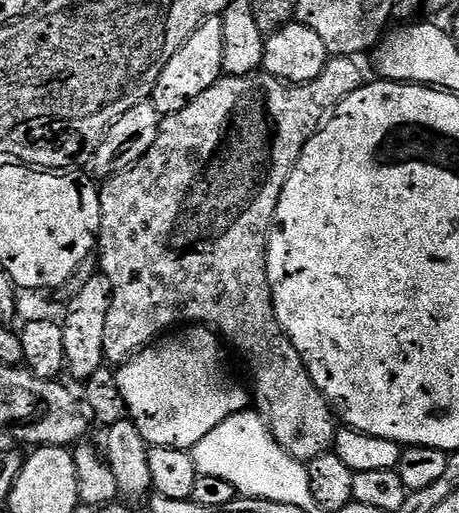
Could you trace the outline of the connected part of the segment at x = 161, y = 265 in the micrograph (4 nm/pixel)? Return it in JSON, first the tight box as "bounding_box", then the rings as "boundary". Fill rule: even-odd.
{"bounding_box":[96,57,364,464],"boundary":[[[332,57],[324,65],[324,73],[320,73],[320,77],[316,77],[311,83],[283,83],[282,80],[265,73],[226,75],[218,79],[216,85],[212,85],[212,89],[204,89],[204,93],[200,93],[200,97],[196,97],[196,101],[184,105],[184,109],[180,109],[176,113],[165,116],[165,126],[159,130],[158,139],[152,145],[152,149],[148,149],[148,153],[144,153],[144,157],[140,161],[136,161],[136,165],[132,165],[127,171],[109,176],[101,184],[98,193],[100,197],[100,229],[98,230],[96,254],[101,274],[106,275],[112,285],[108,322],[104,324],[105,362],[110,365],[121,365],[138,354],[143,347],[150,346],[163,333],[169,332],[179,325],[201,325],[210,328],[211,331],[221,336],[229,346],[231,343],[238,350],[239,357],[246,362],[246,367],[250,370],[250,379],[254,382],[254,387],[252,386],[253,406],[258,414],[265,419],[272,437],[291,457],[305,464],[309,464],[311,459],[327,454],[333,448],[334,438],[340,430],[340,423],[330,402],[323,397],[320,389],[316,389],[296,345],[292,345],[292,341],[284,333],[284,329],[276,317],[270,278],[266,268],[266,246],[270,240],[270,227],[278,213],[280,193],[285,191],[288,177],[294,174],[296,161],[302,158],[304,145],[308,145],[310,138],[317,135],[319,127],[323,126],[327,116],[335,111],[348,96],[357,95],[358,90],[364,86],[362,67],[358,63],[361,62],[354,57]]]}

